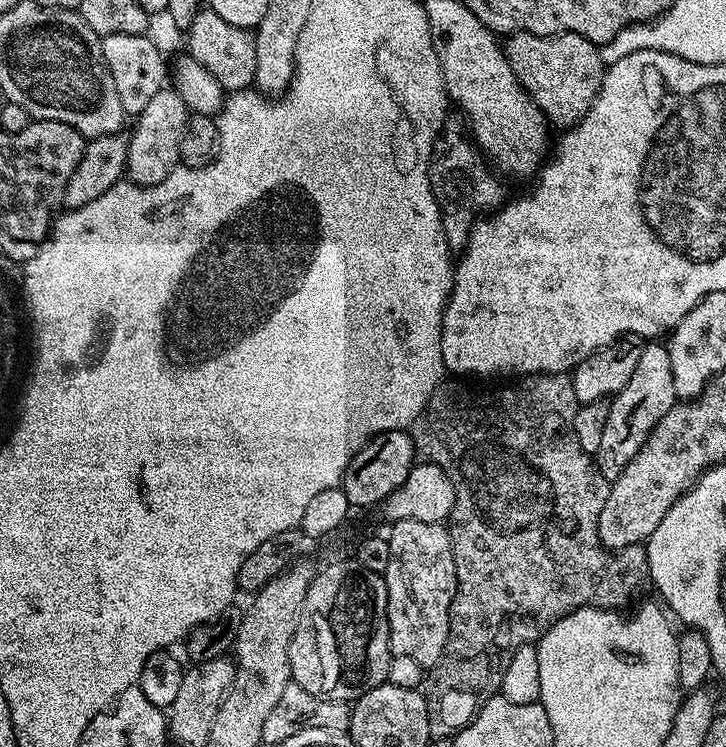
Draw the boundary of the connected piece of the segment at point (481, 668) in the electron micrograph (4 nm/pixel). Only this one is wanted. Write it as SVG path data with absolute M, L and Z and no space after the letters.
M537 372L524 374L519 377L517 384L508 384L505 388L488 388L483 392L480 388L467 388L467 383L448 384L437 388L430 398L422 414L416 419L410 429L412 445L416 447L417 457L421 461L437 464L450 478L454 486L454 506L448 515L446 527L452 543L454 566L456 567L456 593L450 606L450 622L448 624L448 641L444 647L444 657L440 659L436 677L432 680L432 692L440 696L440 700L432 700L430 704L433 713L440 716L448 724L463 726L476 715L478 699L476 696L487 698L497 695L504 681L506 670L514 658L517 648L523 644L537 641L541 634L552 624L564 616L569 616L577 608L606 608L619 609L640 587L649 583L648 553L641 545L631 544L628 548L609 550L600 543L598 534L598 518L602 506L608 497L609 481L605 480L596 461L589 453L582 450L578 438L572 429L572 419L577 410L576 395L572 389L571 375L562 372Z

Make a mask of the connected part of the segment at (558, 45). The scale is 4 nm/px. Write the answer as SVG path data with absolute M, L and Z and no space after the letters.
M529 32L511 33L502 44L518 82L531 94L549 125L567 130L579 122L596 102L604 81L606 65L592 41L573 32L539 36Z

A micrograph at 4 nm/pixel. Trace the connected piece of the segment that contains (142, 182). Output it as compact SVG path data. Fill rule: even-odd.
M166 86L154 99L146 105L139 116L135 117L136 124L128 136L128 164L126 176L133 185L147 186L157 184L167 178L181 163L180 143L184 137L184 125L188 123L190 110L186 102L171 86Z

